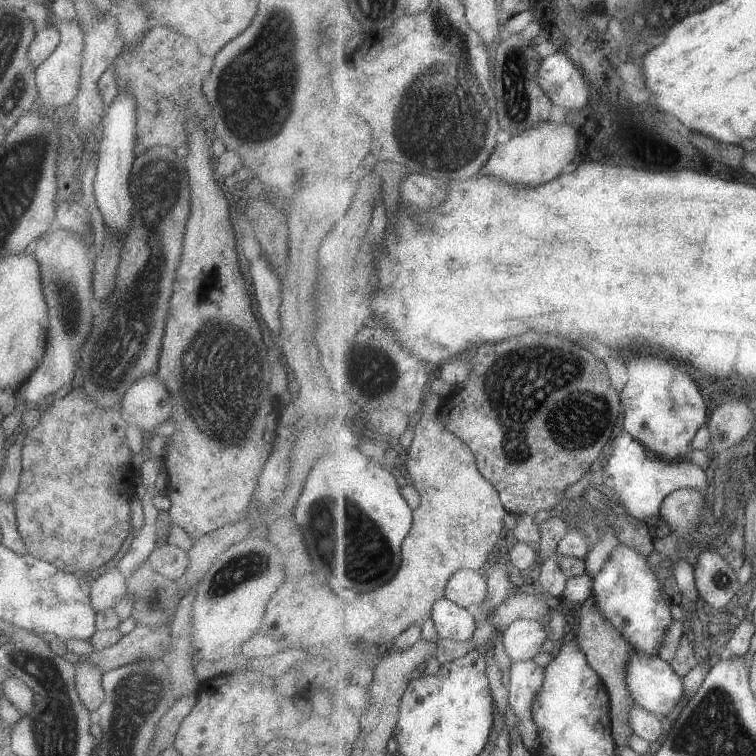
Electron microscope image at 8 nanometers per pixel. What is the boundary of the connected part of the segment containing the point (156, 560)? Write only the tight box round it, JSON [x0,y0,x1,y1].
[147,543,188,581]

